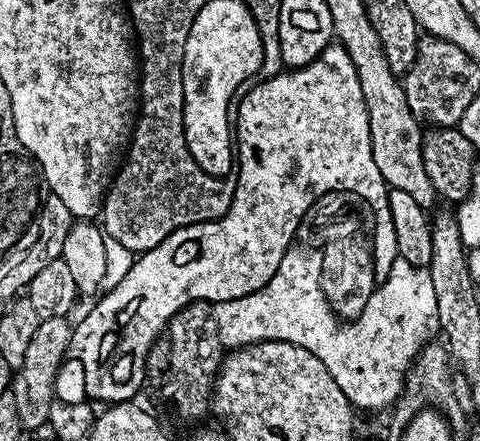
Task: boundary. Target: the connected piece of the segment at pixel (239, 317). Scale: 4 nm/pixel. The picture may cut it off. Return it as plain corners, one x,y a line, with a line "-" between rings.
292,245
287,249
279,269
275,269
275,277
271,277
267,285
229,303
216,304
213,315
219,325
222,345
229,349
234,345
287,341
305,347
325,364
327,371
331,373
339,389
343,389
354,408
366,407
369,411
377,411
385,406
388,408
399,398
405,374
415,358
440,330
435,288
428,268
413,266
406,258
398,256
388,277
374,288
363,313
357,319
347,322
340,321
330,303
325,300
321,288
321,265
315,261
318,255
318,248
312,245

